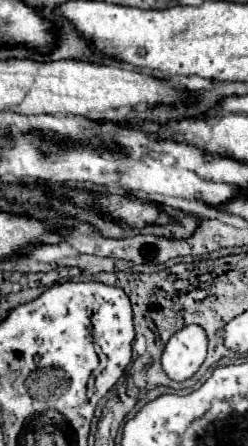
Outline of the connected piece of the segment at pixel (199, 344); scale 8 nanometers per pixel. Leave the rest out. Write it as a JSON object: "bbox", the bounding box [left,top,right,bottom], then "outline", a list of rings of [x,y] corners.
{"bbox":[162,326,208,382],"outline":[[[184,326],[166,344],[162,352],[162,370],[174,382],[192,378],[206,358],[208,338],[200,326]]]}

